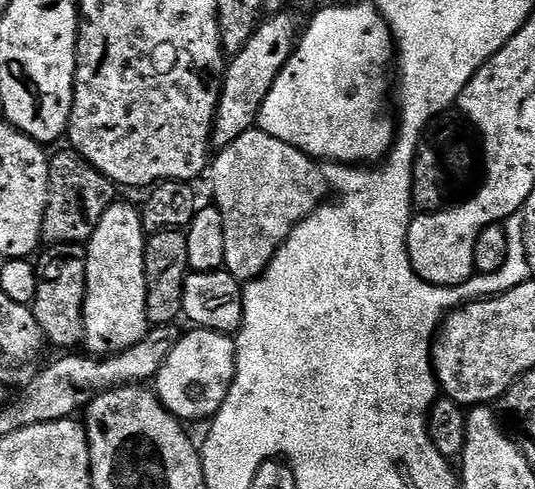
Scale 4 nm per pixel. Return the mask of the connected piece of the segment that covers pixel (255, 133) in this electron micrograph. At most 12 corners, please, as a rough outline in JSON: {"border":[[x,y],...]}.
{"border":[[256,127],[210,162],[225,269],[260,277],[324,170]]}

